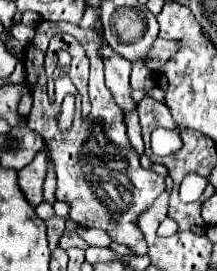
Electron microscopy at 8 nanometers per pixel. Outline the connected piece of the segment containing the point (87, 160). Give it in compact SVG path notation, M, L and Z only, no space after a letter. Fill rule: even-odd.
M41 21L35 27L33 41L25 47L25 75L27 85L33 97L33 109L27 117L27 127L39 133L45 139L49 157L55 165L57 175L57 201L67 201L71 205L71 219L77 221L81 227L97 227L111 235L115 243L123 243L131 247L137 255L147 253L147 241L137 225L139 215L147 211L153 201L163 193L165 179L159 177L155 171L143 169L139 165L139 155L131 147L127 133L125 133L125 119L119 109L115 109L115 101L111 99L111 91L105 85L103 77L103 35L95 29L81 29L73 23L53 23ZM57 33L73 35L83 47L91 61L91 75L89 75L89 97L91 97L91 113L81 119L75 119L73 129L67 135L61 135L55 127L55 105L47 93L45 81L45 53L49 41Z

